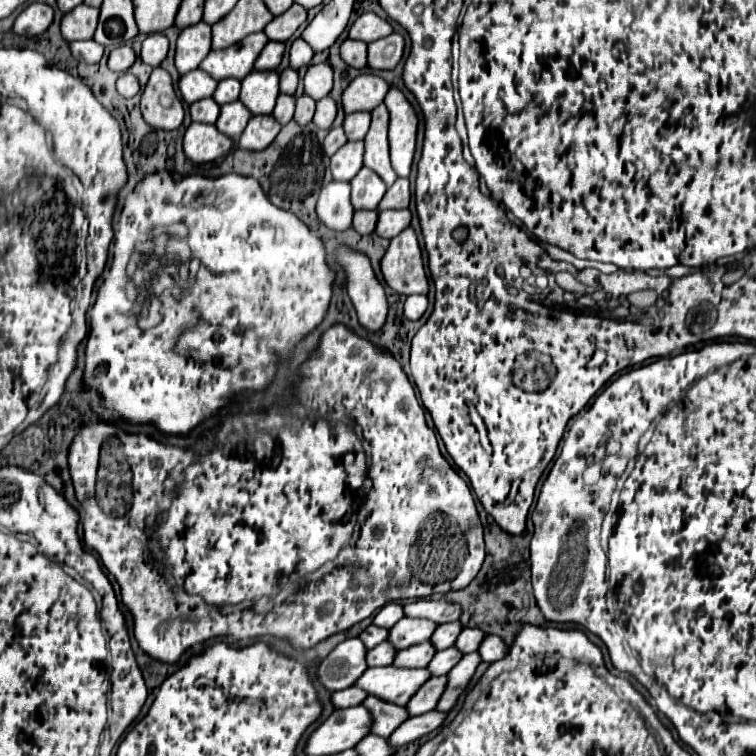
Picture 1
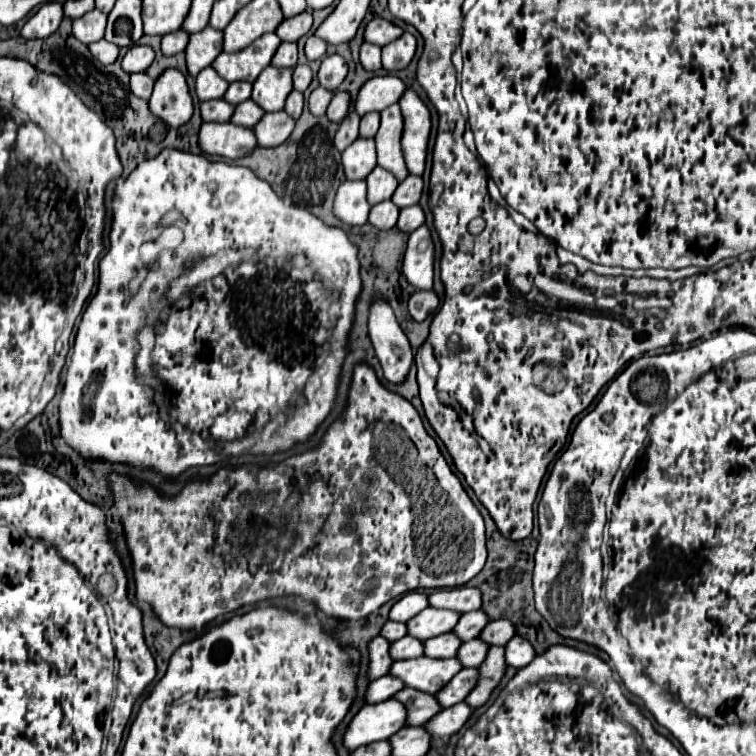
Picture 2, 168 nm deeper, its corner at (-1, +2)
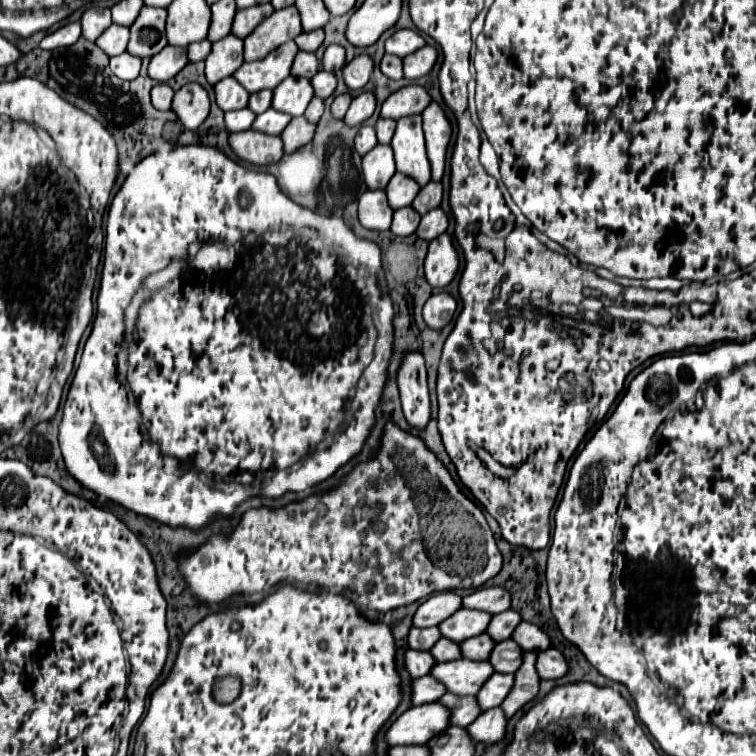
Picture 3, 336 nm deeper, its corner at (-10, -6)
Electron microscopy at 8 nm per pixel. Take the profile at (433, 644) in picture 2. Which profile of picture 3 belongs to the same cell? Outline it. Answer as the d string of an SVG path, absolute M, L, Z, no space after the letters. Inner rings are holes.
M482 633L482 635L476 635L476 637L470 637L470 639L462 641L460 651L462 651L464 659L486 661L488 653L492 651L492 645L494 645L494 641L486 633Z

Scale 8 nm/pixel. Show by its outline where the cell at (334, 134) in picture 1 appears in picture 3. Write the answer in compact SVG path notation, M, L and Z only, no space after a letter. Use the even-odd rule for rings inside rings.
M362 125L362 127L358 129L356 139L354 139L354 147L356 147L356 151L358 151L360 155L366 155L376 143L378 143L378 141L376 141L374 127L370 127L370 125Z

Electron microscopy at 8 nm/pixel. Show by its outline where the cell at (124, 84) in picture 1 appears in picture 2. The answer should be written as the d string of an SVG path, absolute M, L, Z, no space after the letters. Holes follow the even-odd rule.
M133 73L131 75L131 91L145 101L151 97L153 85L155 85L155 81L147 73Z

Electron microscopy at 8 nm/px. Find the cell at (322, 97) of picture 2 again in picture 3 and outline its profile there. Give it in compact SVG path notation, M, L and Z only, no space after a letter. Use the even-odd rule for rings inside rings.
M346 93L346 95L338 95L338 97L332 101L332 105L330 105L332 115L334 115L336 119L342 119L344 113L346 113L346 109L348 109L348 105L350 105L350 101L352 101L352 97L350 97L348 93Z

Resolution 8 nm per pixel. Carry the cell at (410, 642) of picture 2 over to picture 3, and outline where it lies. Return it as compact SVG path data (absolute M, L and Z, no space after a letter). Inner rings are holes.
M438 639L438 643L430 649L430 655L436 657L436 661L452 661L452 659L458 659L460 657L460 649L454 641L448 641L448 639Z

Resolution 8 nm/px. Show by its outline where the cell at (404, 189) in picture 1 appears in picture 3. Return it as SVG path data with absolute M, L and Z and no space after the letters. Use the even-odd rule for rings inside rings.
M430 181L428 185L424 185L424 187L420 189L420 193L416 195L416 199L412 201L412 207L414 207L414 211L418 211L420 215L424 215L424 213L428 213L430 209L438 207L440 201L442 201L442 185L436 183L436 181Z

